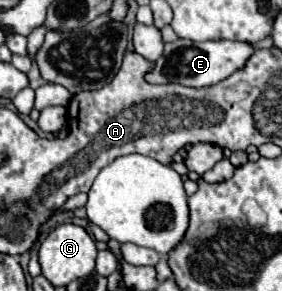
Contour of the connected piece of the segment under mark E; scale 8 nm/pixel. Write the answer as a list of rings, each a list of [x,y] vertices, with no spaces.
[[[177,39],[173,43],[165,45],[163,55],[157,59],[155,69],[145,75],[149,83],[181,83],[187,87],[209,87],[223,79],[227,79],[231,73],[243,69],[247,63],[247,57],[251,57],[255,49],[249,43],[243,41],[205,41],[195,43],[187,39]]]

